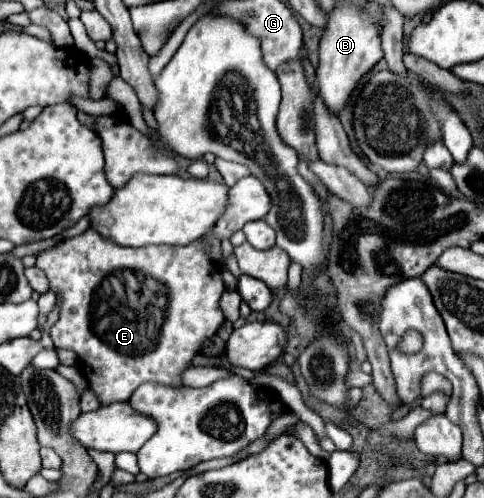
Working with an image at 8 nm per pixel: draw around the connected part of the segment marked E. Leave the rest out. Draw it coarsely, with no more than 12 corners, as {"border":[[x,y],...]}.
{"border":[[202,240],[38,254],[102,406],[182,388],[224,322]]}

